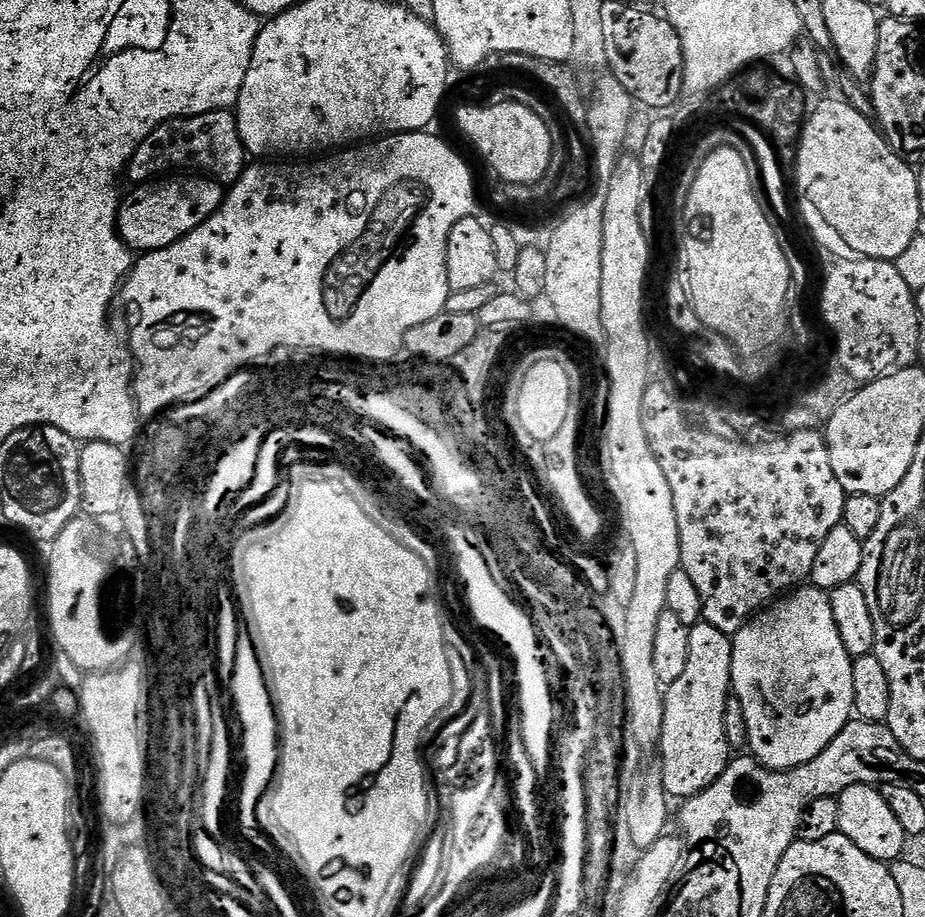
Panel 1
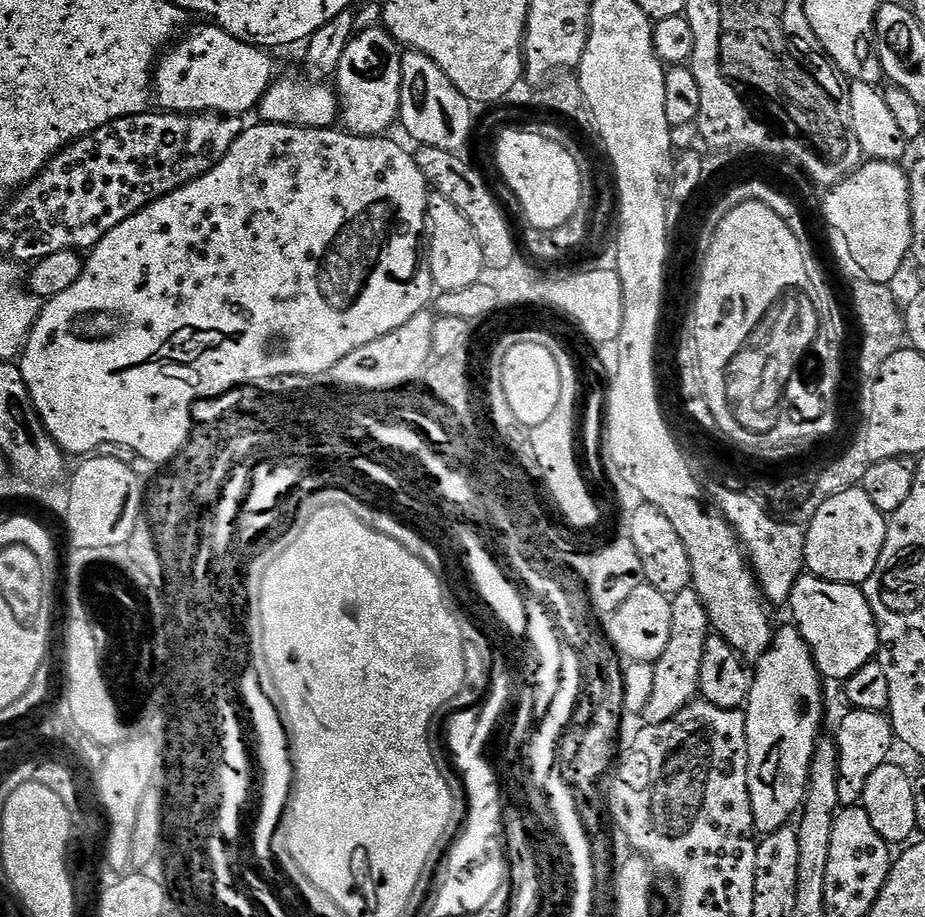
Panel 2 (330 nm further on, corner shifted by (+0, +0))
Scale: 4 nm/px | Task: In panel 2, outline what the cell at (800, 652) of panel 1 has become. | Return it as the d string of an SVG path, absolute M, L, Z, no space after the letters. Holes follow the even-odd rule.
M788 626L781 632L779 629L772 637L772 645L755 664L744 718L748 735L748 785L756 831L767 834L785 827L791 821L788 819L792 815L793 819L801 811L808 790L808 777L812 771L812 756L818 743L816 735L820 732L819 724L824 720L825 685L820 671L816 669L812 651L794 626Z

